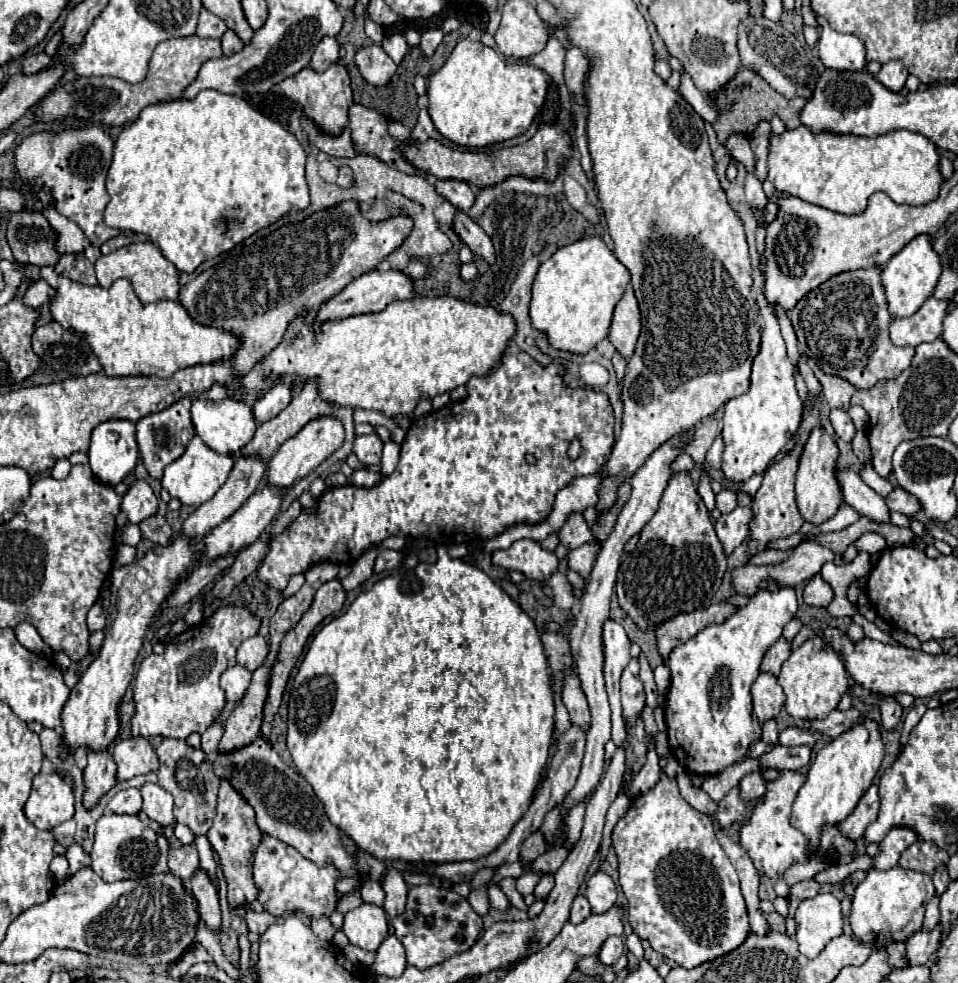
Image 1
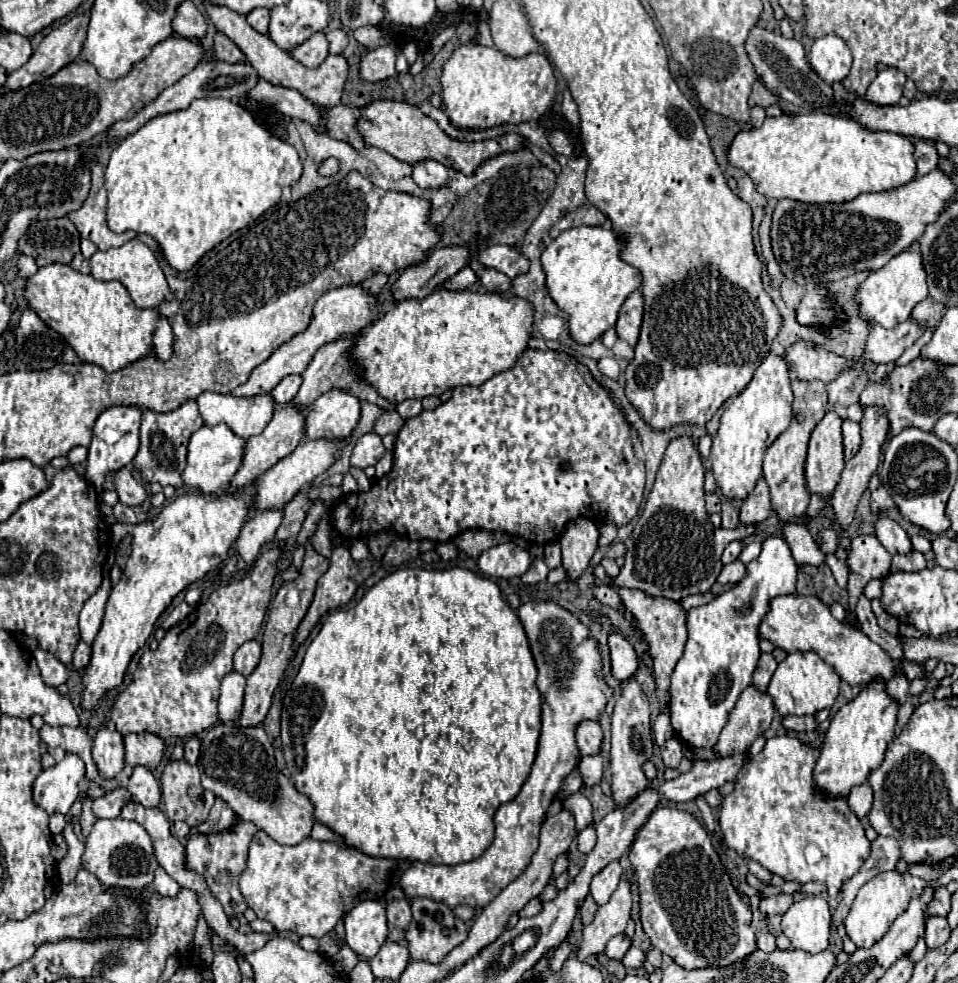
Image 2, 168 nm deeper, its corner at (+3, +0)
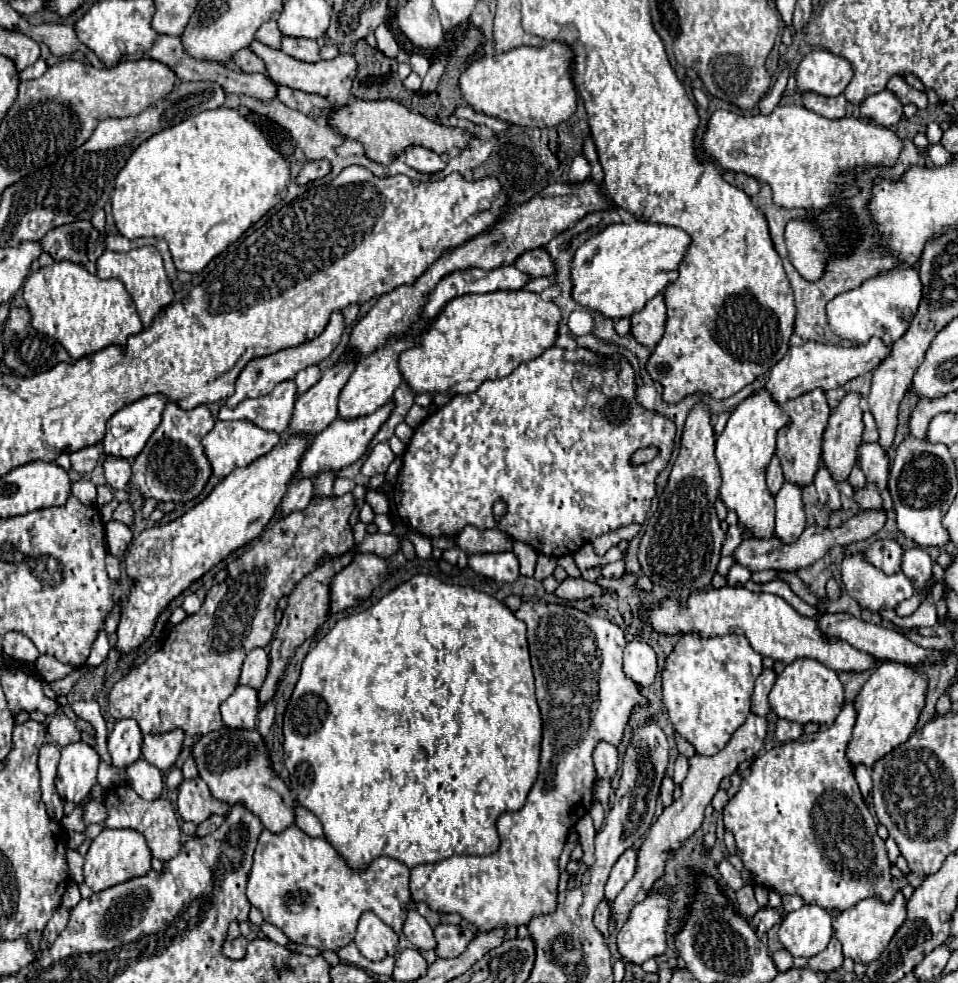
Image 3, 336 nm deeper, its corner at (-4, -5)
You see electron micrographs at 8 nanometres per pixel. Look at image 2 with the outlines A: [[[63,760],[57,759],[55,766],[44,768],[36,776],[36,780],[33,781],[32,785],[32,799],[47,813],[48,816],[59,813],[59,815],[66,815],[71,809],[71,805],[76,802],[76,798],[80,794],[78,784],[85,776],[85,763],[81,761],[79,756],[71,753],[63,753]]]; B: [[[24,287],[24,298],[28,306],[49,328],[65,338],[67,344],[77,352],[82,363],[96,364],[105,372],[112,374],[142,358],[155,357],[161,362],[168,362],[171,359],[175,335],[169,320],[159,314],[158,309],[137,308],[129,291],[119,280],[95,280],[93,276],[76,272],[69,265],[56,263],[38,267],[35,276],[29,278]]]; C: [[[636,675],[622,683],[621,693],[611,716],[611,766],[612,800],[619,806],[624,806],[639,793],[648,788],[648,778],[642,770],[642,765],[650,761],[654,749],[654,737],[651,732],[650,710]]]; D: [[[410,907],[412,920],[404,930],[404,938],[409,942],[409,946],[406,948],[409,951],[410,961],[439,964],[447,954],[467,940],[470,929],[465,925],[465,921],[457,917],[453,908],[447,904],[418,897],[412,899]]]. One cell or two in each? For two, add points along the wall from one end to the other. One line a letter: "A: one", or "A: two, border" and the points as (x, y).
A: one
B: one
C: one
D: one

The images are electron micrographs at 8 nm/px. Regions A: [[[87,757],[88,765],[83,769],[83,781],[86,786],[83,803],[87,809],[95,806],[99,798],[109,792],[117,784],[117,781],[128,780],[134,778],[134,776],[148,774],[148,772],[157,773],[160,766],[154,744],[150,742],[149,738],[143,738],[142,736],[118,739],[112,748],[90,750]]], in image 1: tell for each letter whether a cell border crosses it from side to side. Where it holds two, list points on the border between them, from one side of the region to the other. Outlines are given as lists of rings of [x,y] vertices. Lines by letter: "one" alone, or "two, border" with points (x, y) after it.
A: two, border (111, 748), (110, 753), (116, 764), (117, 780)

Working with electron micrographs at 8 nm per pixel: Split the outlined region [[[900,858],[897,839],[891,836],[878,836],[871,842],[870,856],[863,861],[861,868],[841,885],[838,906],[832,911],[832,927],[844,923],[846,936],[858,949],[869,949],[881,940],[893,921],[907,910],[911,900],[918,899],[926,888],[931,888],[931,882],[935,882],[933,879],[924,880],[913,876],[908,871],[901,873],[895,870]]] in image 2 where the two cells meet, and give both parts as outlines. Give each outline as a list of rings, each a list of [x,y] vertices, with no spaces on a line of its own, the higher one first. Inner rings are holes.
[[[878,836],[874,842],[871,842],[870,856],[863,861],[861,868],[841,885],[838,906],[832,911],[832,927],[844,923],[844,918],[848,916],[859,889],[877,874],[895,870],[900,858],[901,852],[897,839],[891,836]]]
[[[897,870],[881,872],[859,889],[848,916],[844,918],[846,936],[858,949],[869,949],[875,942],[881,940],[893,921],[907,910],[911,900],[918,899],[926,888],[931,888],[931,882],[935,882],[933,879],[924,880],[909,873],[908,871],[901,873]]]

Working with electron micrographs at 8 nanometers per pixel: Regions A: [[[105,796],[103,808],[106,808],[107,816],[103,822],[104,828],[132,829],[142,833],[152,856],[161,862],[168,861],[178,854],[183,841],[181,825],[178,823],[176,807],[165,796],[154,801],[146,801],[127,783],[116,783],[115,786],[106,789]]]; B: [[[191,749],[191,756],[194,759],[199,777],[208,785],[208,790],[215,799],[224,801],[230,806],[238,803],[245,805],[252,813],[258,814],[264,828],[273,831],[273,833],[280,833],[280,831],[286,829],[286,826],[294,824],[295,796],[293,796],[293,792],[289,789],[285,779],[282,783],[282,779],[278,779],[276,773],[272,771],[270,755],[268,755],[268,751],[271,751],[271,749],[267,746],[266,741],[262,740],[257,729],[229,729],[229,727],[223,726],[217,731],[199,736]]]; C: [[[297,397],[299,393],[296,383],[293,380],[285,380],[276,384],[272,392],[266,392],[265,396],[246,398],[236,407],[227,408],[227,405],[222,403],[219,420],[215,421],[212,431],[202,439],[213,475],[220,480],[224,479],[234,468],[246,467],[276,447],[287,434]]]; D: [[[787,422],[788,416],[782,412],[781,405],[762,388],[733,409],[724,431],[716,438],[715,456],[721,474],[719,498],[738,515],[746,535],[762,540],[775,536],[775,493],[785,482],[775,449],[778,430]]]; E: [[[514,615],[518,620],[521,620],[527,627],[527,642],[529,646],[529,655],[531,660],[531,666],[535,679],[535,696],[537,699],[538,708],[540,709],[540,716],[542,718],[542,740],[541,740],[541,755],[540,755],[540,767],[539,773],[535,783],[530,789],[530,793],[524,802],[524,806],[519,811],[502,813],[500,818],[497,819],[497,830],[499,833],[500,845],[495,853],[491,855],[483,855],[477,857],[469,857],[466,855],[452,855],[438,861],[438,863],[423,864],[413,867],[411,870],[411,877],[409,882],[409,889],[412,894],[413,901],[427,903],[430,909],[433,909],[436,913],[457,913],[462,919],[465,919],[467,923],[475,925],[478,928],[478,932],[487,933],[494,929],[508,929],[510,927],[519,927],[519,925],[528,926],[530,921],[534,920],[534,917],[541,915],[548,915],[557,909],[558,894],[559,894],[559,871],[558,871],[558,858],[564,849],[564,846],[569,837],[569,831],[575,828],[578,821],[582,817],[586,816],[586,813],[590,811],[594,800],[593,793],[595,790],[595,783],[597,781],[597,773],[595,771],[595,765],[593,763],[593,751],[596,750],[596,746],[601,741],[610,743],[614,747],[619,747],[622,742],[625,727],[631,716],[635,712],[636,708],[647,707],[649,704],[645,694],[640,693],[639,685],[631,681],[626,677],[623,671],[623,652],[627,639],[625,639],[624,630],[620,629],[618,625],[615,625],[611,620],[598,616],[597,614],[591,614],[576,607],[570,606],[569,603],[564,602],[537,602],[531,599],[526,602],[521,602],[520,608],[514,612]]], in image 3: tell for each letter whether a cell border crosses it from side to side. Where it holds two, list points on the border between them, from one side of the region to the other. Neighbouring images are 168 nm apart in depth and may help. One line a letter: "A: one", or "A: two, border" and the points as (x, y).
A: one
B: one
C: two, border (219, 420), (249, 419), (267, 430), (277, 432), (281, 437)
D: two, border (774, 453), (770, 457), (765, 470), (766, 486), (774, 494)
E: one

